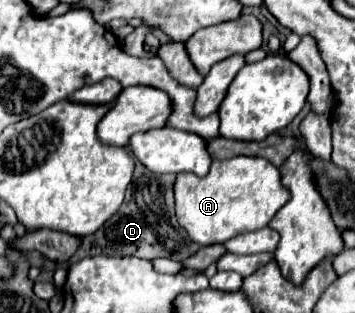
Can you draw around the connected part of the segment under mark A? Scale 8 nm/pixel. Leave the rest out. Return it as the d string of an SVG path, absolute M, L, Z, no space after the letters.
M237 156L231 160L215 160L205 178L197 178L195 174L177 174L175 180L175 216L179 224L187 230L189 238L201 246L209 244L225 244L221 238L233 238L243 232L255 232L257 228L265 228L273 214L289 200L287 188L279 182L279 170L263 158Z

